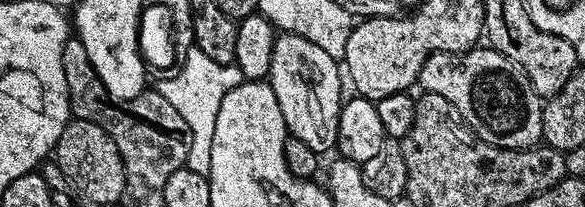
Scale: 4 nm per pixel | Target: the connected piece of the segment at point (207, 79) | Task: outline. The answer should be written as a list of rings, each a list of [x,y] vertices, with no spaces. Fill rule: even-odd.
[[[193,45],[179,64],[178,70],[171,79],[159,80],[158,90],[178,113],[182,113],[182,121],[192,134],[192,145],[188,148],[187,167],[196,173],[207,176],[210,169],[210,145],[214,141],[214,124],[218,122],[218,109],[222,106],[222,97],[230,93],[238,84],[245,82],[242,72],[235,65],[218,65],[218,61],[210,61],[206,53],[202,53]]]

